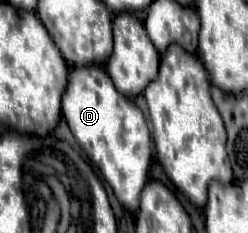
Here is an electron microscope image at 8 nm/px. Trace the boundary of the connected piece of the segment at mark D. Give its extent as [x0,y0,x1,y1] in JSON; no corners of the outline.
[61,65,151,213]

